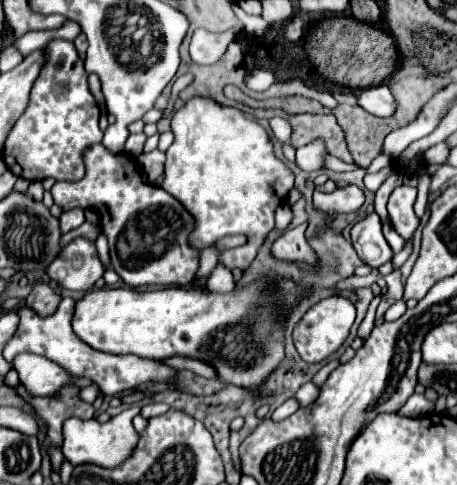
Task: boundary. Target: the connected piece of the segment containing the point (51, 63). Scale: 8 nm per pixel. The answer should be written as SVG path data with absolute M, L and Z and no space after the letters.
M52 40L48 46L48 66L40 72L38 82L32 88L30 104L18 122L12 126L4 144L4 164L16 176L26 180L82 180L86 164L82 154L88 146L102 142L102 130L98 126L100 110L88 88L88 72L78 56L74 42Z

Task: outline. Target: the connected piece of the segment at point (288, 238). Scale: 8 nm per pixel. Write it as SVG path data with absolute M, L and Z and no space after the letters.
M298 226L292 230L286 230L274 244L272 244L272 256L280 260L300 260L308 262L312 266L318 264L318 254L312 250L312 246L304 238L306 226Z

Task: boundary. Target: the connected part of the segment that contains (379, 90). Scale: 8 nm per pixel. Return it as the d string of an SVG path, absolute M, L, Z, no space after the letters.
M386 84L376 86L376 88L368 88L368 90L360 90L356 94L356 100L370 114L384 116L384 118L392 116L396 112L396 106L398 106L396 98L392 96L392 92L390 92L390 88Z

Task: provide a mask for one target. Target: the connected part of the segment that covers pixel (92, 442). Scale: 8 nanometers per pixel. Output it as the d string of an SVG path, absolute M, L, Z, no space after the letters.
M138 406L128 408L124 412L120 412L118 416L110 418L108 422L98 422L98 420L80 420L80 418L68 418L68 422L64 422L64 446L62 446L62 454L64 458L72 464L72 466L80 466L80 464L96 464L102 468L116 468L122 462L126 462L140 440L140 434L134 430L132 426L132 418L140 412Z

